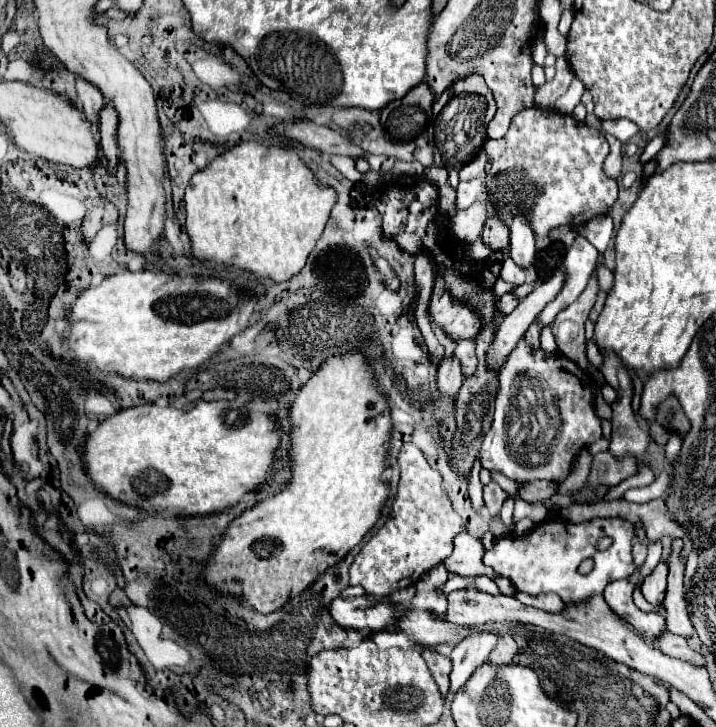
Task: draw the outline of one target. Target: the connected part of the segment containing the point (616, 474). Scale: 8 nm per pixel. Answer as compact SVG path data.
M607 450L607 452L595 454L593 466L591 466L591 474L589 474L589 482L591 484L615 486L615 484L623 482L625 478L637 474L637 470L639 470L639 466L637 466L637 460L633 456L615 458Z

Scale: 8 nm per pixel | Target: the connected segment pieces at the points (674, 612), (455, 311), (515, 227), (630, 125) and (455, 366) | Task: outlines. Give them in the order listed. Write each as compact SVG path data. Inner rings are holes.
M683 540L671 542L671 554L669 554L669 584L667 584L667 596L665 596L665 618L667 628L673 634L689 638L695 630L687 616L687 604L685 604L685 588L683 588L683 576L685 576L685 560L681 556Z
M435 270L435 286L431 294L429 314L453 340L475 338L477 330L481 330L481 318L477 318L477 310L449 294L445 278L439 270Z
M517 212L513 216L509 256L521 266L529 266L535 262L535 256L537 256L535 234L533 234L533 228L529 226L529 216L525 212Z
M627 118L605 120L605 122L603 122L603 130L605 130L605 132L609 132L609 134L613 134L613 136L617 136L623 144L625 144L625 142L629 142L635 134L639 134L639 132L641 132L641 130L639 130L639 126L637 126L635 122L631 122L631 120L627 120Z
M443 356L441 364L439 364L439 372L437 372L437 384L439 384L441 394L455 398L463 380L465 380L465 376L461 374L461 364L457 362L457 358Z

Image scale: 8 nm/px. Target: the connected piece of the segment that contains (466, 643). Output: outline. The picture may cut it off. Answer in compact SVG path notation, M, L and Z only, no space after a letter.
M473 630L471 636L467 636L461 644L453 648L451 660L453 660L453 670L451 670L451 696L457 694L461 686L471 678L477 666L481 666L487 658L493 646L497 644L499 632L497 630Z

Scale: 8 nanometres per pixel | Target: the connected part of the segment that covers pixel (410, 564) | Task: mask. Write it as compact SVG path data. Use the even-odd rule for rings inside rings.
M405 444L397 462L403 470L403 480L393 502L391 520L369 538L349 568L351 586L361 584L365 592L379 596L393 594L399 590L401 580L415 582L429 568L445 562L453 552L453 538L463 530L463 522L443 488L441 474L427 464L425 456L413 444Z

